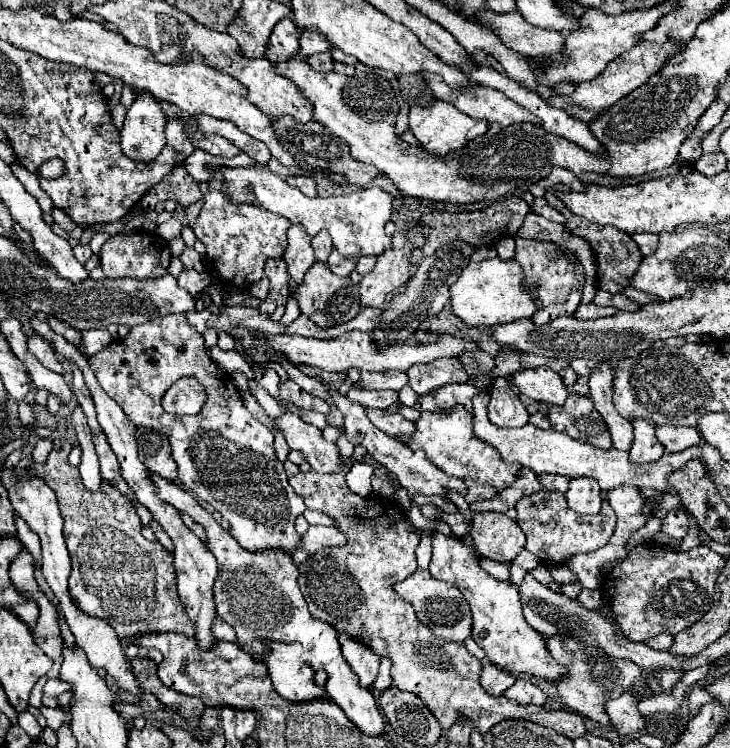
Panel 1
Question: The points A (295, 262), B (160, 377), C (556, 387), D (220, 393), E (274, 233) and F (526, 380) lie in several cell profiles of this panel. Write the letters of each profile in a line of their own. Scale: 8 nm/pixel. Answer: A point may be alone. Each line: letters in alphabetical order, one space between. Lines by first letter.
A
B D
C F
E

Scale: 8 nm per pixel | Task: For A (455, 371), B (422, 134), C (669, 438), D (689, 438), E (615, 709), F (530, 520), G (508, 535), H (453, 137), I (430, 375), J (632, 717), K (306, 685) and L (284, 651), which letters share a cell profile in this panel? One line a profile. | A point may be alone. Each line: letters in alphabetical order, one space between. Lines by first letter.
A I
B H
C D
E J
F
G
K L

